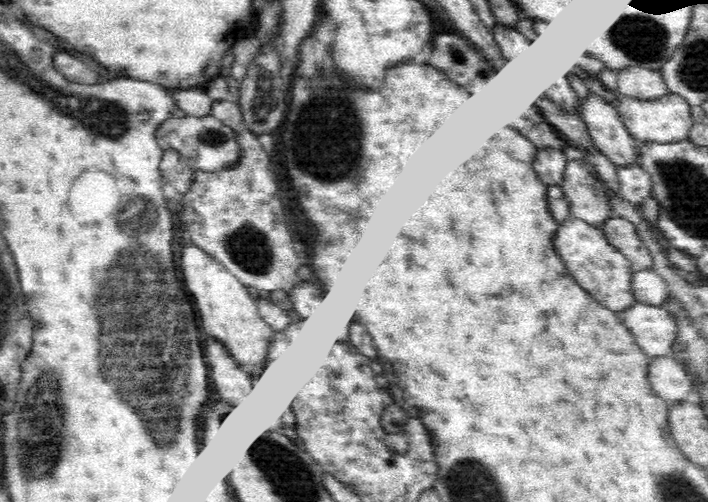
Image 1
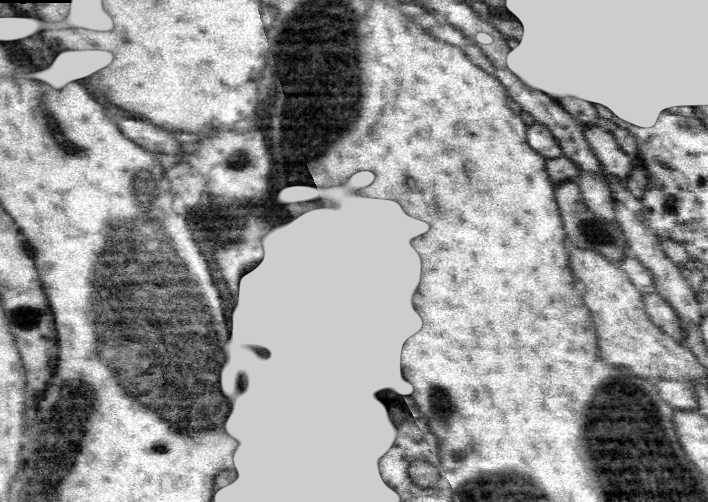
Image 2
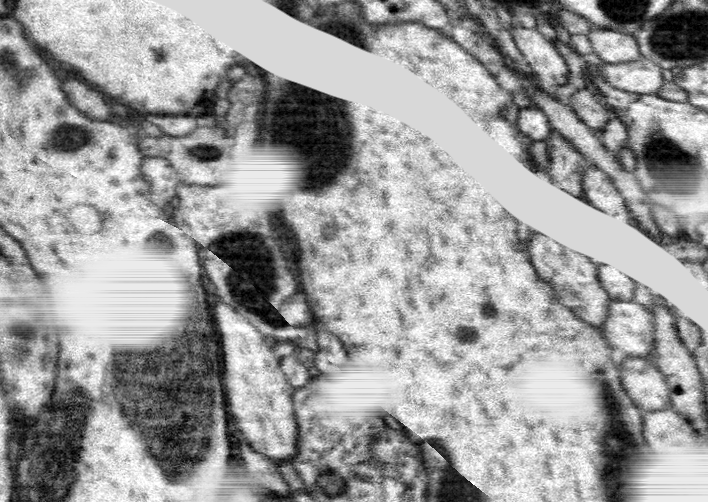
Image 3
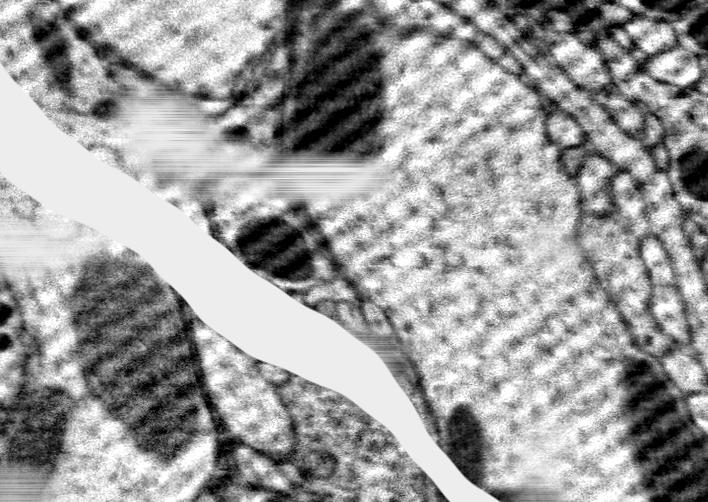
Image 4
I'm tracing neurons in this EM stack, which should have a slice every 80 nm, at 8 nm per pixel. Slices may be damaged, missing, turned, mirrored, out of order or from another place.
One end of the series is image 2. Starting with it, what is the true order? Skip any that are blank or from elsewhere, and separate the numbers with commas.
2, 4, 3, 1

